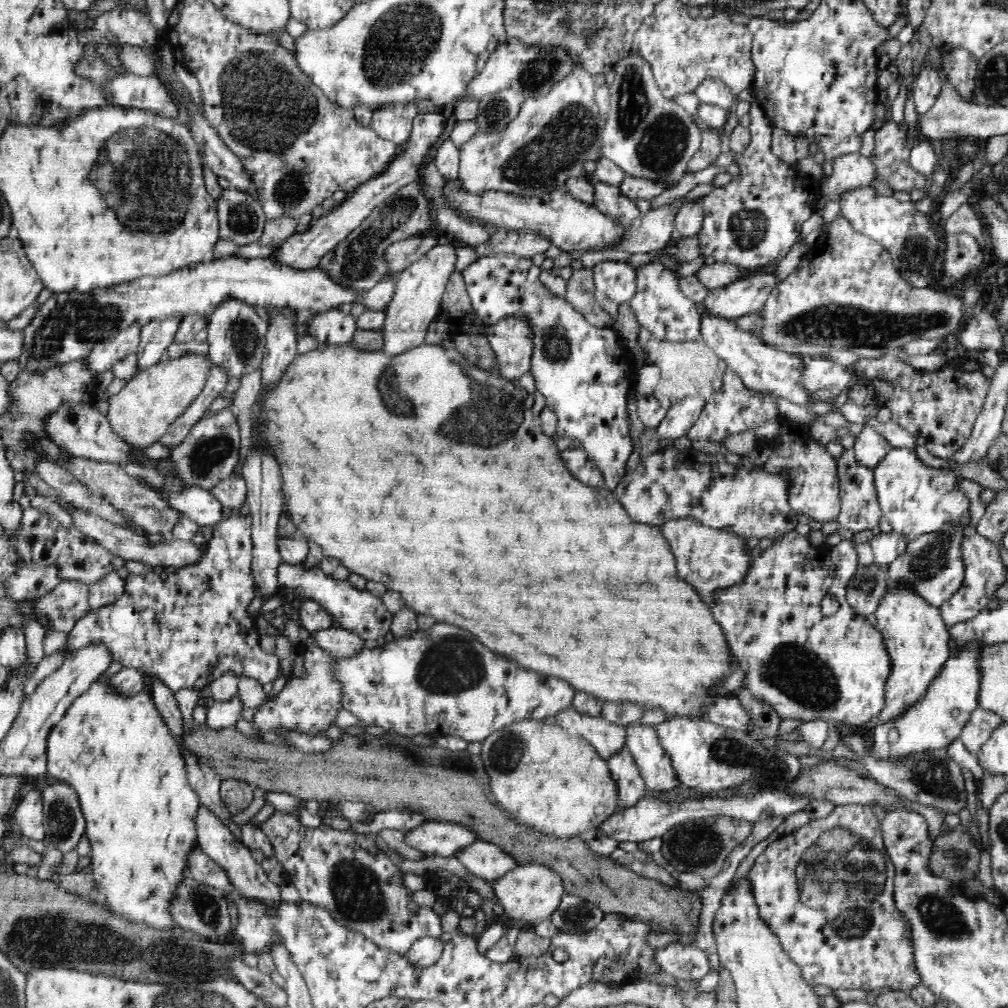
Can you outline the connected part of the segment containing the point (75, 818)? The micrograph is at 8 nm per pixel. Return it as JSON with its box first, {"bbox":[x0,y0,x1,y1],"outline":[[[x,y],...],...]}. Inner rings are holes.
{"bbox":[41,780,86,854],"outline":[[[59,780],[48,782],[41,795],[45,846],[63,854],[77,850],[86,828],[78,791],[68,781]]]}

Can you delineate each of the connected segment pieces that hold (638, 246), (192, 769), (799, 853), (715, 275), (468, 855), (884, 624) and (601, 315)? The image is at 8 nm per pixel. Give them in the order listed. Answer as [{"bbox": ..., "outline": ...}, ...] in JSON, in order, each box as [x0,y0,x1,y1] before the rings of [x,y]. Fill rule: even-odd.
[{"bbox":[616,200,682,254],"outline":[[[674,200],[671,204],[646,212],[642,216],[641,224],[626,232],[625,240],[616,249],[638,254],[662,248],[670,240],[680,206],[682,200]]]},{"bbox":[183,752,242,841],"outline":[[[183,752],[187,765],[188,782],[192,789],[197,792],[200,804],[206,805],[216,813],[220,820],[231,830],[238,841],[242,841],[241,827],[232,822],[232,812],[226,807],[226,803],[220,795],[221,779],[210,767],[201,764],[193,755]]]},{"bbox":[745,804,922,992],"outline":[[[855,804],[836,805],[832,814],[810,820],[800,829],[770,842],[745,876],[758,916],[779,938],[785,953],[811,986],[867,992],[884,987],[910,990],[922,985],[914,959],[912,925],[895,903],[895,866],[883,844],[881,821],[874,813]]]},{"bbox":[697,261,764,290],"outline":[[[716,261],[714,264],[703,265],[698,272],[697,278],[703,286],[709,290],[726,287],[727,285],[748,279],[752,272],[758,272],[758,275],[764,275],[764,268],[754,267],[745,270],[732,262]]]},{"bbox":[456,839,519,882],"outline":[[[484,839],[460,850],[456,857],[469,872],[493,882],[516,870],[519,865],[510,853]]]},{"bbox":[874,579,950,724],"outline":[[[906,579],[887,584],[876,607],[877,630],[881,632],[890,654],[893,672],[887,683],[886,708],[874,724],[883,723],[905,711],[922,698],[930,680],[950,656],[950,628],[945,624],[940,607],[930,604]]]},{"bbox":[564,267,614,328],"outline":[[[583,267],[574,271],[570,280],[567,281],[567,292],[564,295],[566,301],[573,304],[591,325],[598,328],[612,328],[614,325],[612,316],[598,303],[600,296],[595,291],[592,268]]]}]

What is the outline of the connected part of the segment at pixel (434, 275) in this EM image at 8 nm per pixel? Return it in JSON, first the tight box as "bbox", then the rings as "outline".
{"bbox":[381,235,461,356],"outline":[[[448,235],[449,243],[437,244],[420,260],[395,274],[394,294],[383,310],[384,320],[381,326],[382,348],[388,356],[398,356],[408,352],[412,347],[424,344],[428,326],[435,321],[440,311],[443,294],[447,283],[455,272],[456,249],[461,245]]]}

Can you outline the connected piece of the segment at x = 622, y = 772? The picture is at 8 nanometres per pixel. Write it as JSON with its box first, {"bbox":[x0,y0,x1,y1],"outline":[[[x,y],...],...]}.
{"bbox":[607,748,649,815],"outline":[[[628,748],[614,756],[607,764],[617,790],[617,805],[613,812],[617,815],[642,800],[649,790]]]}

